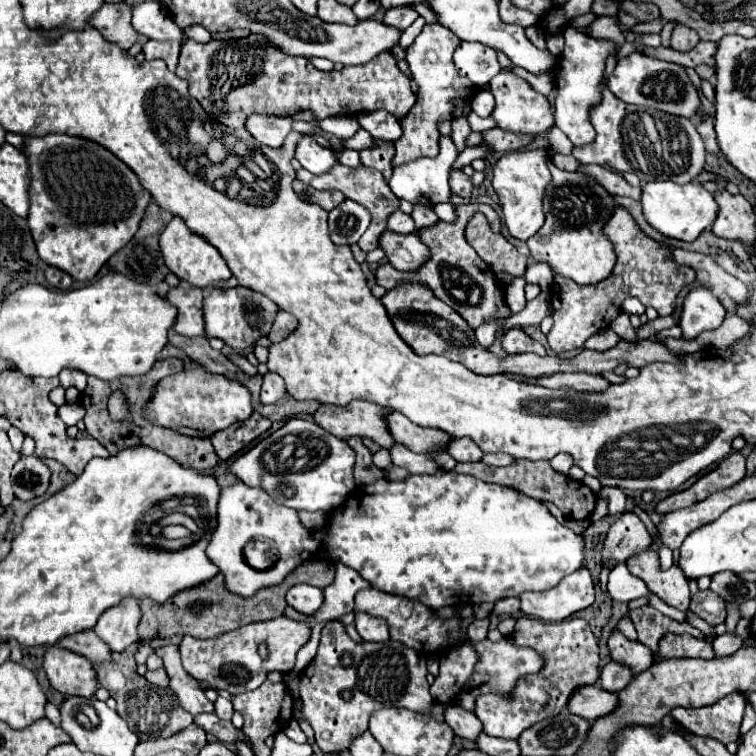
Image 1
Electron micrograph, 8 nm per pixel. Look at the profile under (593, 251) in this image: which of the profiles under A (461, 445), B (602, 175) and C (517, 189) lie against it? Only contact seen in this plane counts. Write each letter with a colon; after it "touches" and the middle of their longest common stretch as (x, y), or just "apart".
A: apart
B: touches (596, 181)
C: touches (542, 201)

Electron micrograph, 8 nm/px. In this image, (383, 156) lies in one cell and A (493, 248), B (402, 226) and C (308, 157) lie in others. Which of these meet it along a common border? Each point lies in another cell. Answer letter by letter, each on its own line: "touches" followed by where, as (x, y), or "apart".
A: apart
B: apart
C: apart

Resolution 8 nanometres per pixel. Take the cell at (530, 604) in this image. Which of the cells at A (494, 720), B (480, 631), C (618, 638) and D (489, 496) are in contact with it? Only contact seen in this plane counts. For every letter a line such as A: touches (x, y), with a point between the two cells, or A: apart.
A: touches (544, 620)
B: apart
C: apart
D: touches (553, 587)

